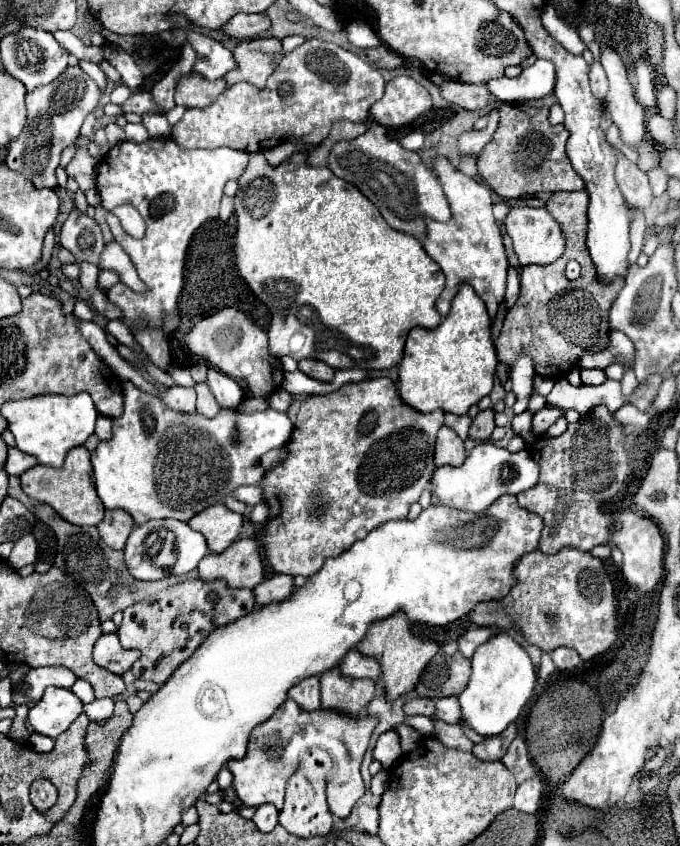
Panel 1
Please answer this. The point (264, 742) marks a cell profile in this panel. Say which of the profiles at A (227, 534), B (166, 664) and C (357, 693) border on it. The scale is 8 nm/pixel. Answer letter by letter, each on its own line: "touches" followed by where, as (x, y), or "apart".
A: apart
B: apart
C: touches (342, 712)

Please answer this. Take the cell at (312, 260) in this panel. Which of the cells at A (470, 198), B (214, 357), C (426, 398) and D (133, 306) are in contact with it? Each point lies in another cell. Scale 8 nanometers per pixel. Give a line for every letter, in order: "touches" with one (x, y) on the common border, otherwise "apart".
A: touches (441, 271)
B: touches (268, 349)
C: touches (409, 332)
D: touches (245, 166)

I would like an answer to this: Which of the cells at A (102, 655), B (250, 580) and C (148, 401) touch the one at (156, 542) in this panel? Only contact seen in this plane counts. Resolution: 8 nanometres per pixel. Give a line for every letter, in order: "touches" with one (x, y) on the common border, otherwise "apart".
A: apart
B: touches (201, 559)
C: touches (162, 518)

